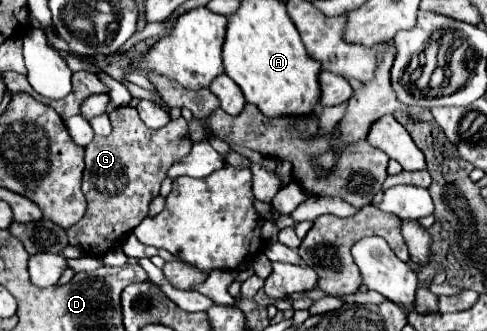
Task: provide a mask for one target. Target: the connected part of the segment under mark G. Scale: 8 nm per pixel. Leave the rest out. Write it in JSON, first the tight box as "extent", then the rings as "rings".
{"extent":[67,106,191,256],"rings":[[[131,106],[115,108],[109,114],[113,132],[109,136],[95,136],[85,148],[83,194],[87,198],[87,212],[79,224],[67,230],[69,244],[81,246],[87,254],[103,256],[115,248],[115,240],[123,240],[149,214],[149,202],[159,194],[159,186],[167,170],[189,156],[191,140],[187,120],[179,118],[159,130],[147,128],[137,110]]]}

